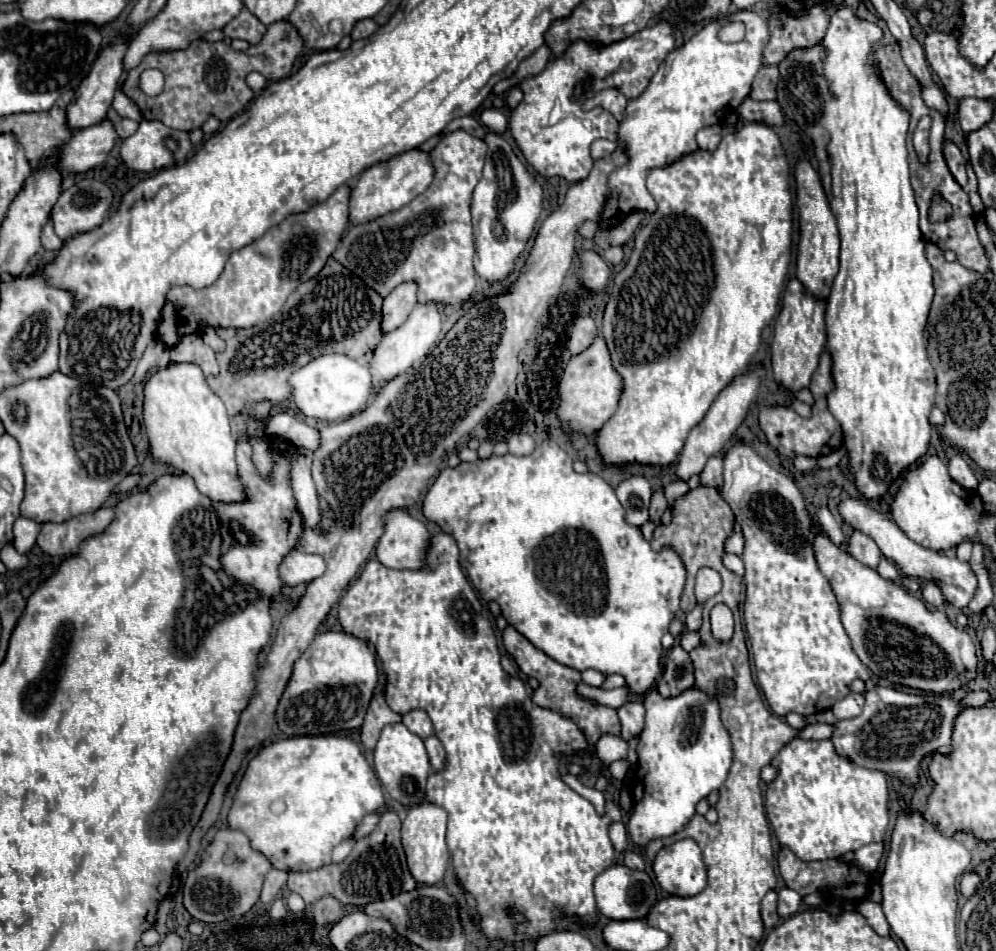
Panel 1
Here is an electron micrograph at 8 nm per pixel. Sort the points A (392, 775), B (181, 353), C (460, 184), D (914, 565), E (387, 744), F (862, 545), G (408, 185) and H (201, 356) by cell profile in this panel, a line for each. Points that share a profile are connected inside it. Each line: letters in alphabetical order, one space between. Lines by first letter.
A E
B H
C
D
F
G

